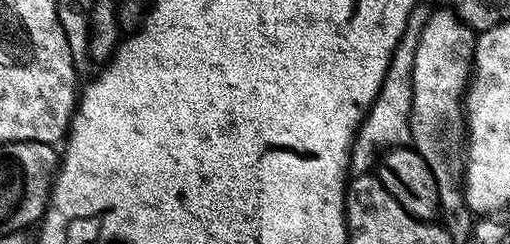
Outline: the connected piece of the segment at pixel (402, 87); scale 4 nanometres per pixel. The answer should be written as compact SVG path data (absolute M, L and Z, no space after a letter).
M401 42L394 50L378 98L373 102L372 107L367 109L364 122L356 134L350 157L350 168L353 173L371 173L373 171L372 163L375 160L377 163L378 157L388 149L402 148L413 143L412 99L414 98L414 86L412 85L412 75L414 74L415 54L416 46L412 42Z

